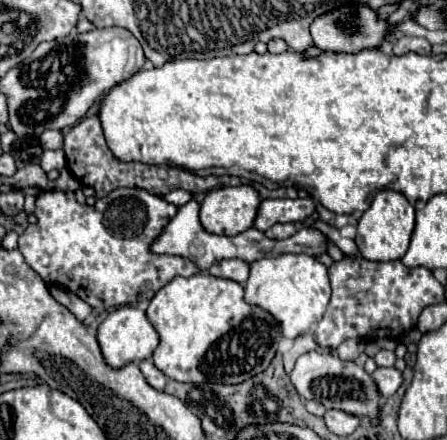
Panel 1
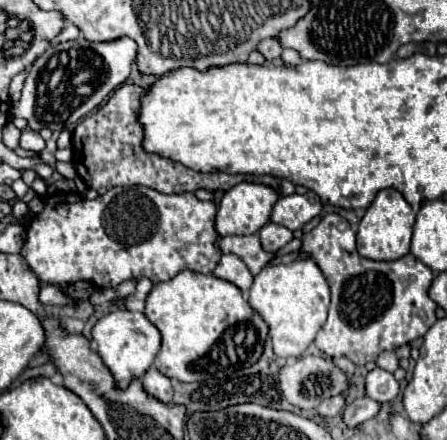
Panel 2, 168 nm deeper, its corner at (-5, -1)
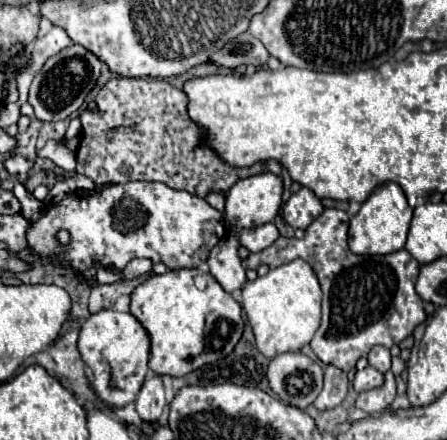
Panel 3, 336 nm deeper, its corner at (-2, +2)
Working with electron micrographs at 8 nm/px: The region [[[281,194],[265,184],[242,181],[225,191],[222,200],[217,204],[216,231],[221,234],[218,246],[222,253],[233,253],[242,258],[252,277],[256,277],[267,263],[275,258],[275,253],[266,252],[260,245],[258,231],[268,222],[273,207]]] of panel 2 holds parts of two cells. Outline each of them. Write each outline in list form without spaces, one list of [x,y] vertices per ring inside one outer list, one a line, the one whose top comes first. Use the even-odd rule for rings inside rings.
[[[242,181],[225,191],[217,204],[216,231],[221,237],[230,235],[252,235],[258,233],[268,222],[273,207],[281,194],[265,184]]]
[[[257,233],[221,237],[217,243],[222,253],[233,253],[240,256],[252,273],[252,277],[256,277],[276,256],[275,253],[263,250]]]

